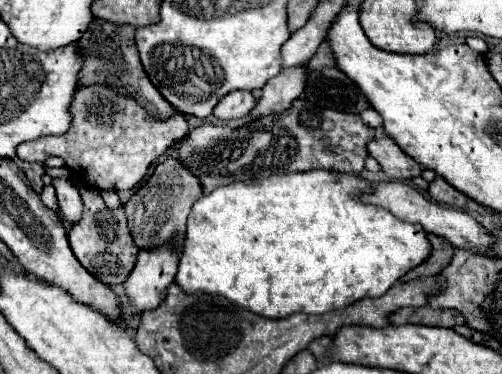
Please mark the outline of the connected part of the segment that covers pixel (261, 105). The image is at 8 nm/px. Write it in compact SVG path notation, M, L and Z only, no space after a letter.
M304 66L284 70L282 74L274 76L262 88L262 98L256 102L254 110L250 110L248 122L250 120L260 120L262 116L278 114L278 112L284 112L286 108L290 108L290 104L302 94L304 80L306 80Z

